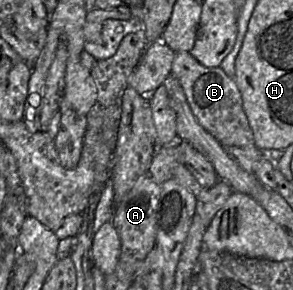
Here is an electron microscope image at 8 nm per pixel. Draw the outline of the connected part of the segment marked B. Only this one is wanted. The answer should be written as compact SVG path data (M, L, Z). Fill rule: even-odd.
M179 51L172 63L171 76L182 86L198 123L223 146L254 146L254 135L243 109L241 93L236 82L221 67L206 67L189 51Z

